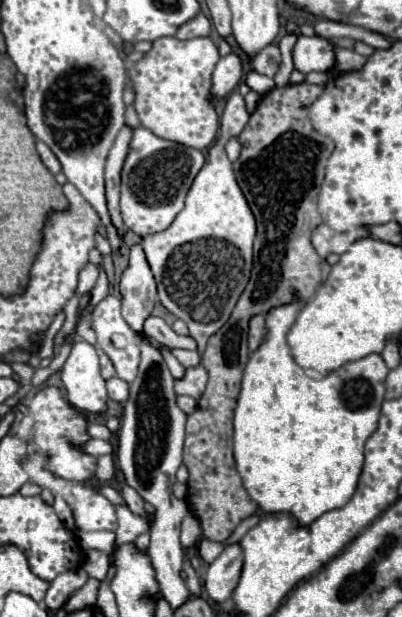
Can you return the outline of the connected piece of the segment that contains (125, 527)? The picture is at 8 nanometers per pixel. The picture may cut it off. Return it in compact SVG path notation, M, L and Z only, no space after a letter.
M126 505L118 507L116 513L118 513L120 527L116 529L114 549L116 549L116 547L122 547L124 543L134 543L134 539L136 539L138 535L148 533L148 529L150 529L148 517L138 517L138 515L134 515Z

